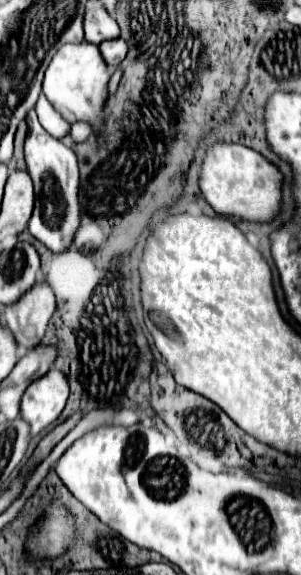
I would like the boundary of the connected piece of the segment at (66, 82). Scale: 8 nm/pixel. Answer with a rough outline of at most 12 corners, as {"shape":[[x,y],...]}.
{"shape":[[92,43],[62,45],[42,91],[98,133],[110,71]]}

